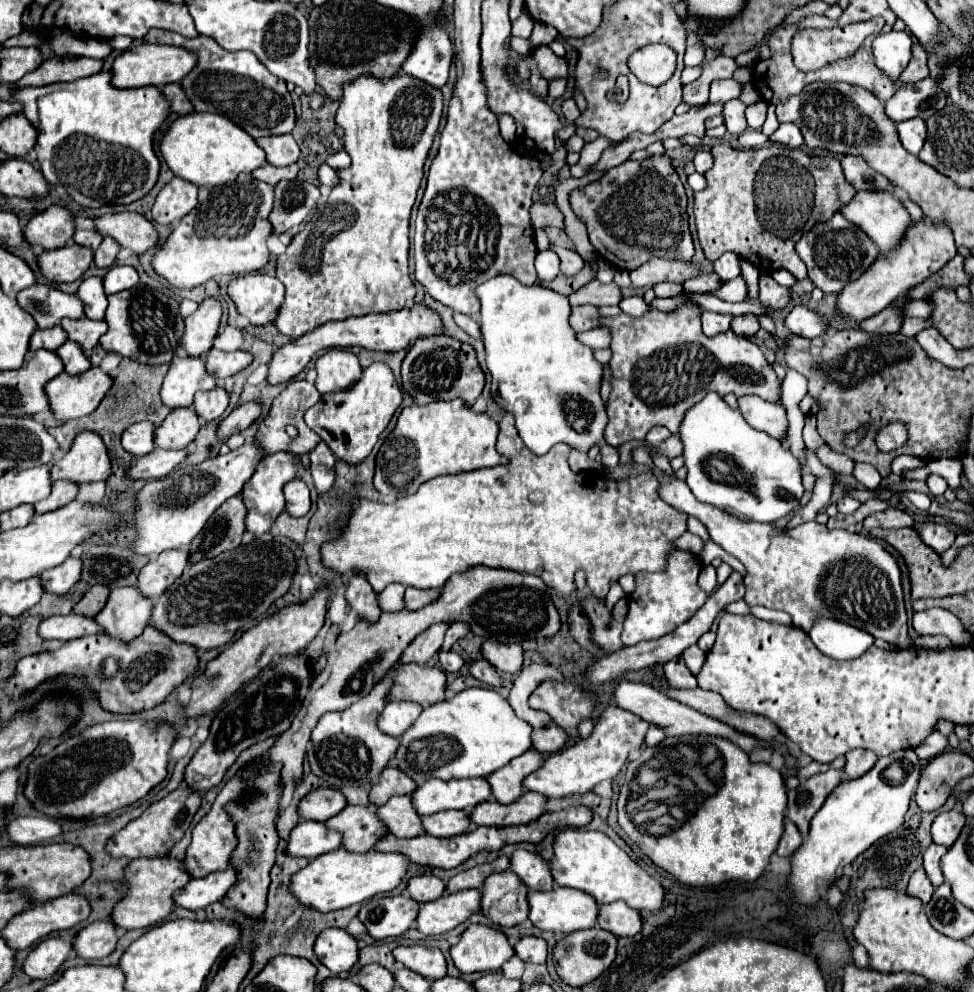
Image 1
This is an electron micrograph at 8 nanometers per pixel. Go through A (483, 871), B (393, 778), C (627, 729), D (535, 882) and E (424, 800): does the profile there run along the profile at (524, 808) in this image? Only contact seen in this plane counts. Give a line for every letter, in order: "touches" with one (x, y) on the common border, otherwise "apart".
A: apart
B: apart
C: touches (537, 793)
D: apart
E: touches (479, 804)

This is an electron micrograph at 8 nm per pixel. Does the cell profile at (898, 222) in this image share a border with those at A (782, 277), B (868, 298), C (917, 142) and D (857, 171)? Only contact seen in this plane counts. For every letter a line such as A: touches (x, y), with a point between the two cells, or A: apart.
A: apart
B: touches (899, 243)
C: apart
D: touches (873, 190)

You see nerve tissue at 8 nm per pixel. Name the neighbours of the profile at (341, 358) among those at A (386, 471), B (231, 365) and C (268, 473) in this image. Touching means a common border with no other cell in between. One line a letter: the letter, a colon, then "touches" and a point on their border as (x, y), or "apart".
A: apart
B: apart
C: apart

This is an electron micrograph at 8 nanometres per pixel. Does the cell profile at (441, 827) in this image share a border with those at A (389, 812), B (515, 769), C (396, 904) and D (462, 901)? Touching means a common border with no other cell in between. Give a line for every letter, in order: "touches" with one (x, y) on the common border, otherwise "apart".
A: touches (422, 825)
B: apart
C: apart
D: apart

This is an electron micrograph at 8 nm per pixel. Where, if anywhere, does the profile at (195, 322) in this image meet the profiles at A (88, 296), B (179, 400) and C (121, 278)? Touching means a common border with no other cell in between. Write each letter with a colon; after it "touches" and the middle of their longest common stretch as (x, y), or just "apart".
A: apart
B: touches (194, 357)
C: apart

